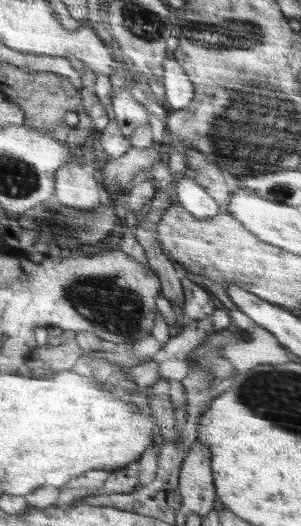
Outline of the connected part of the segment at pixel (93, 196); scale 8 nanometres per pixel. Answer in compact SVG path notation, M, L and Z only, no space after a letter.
M76 162L67 164L55 173L53 201L61 207L91 210L104 203L103 186L95 181L91 170Z

